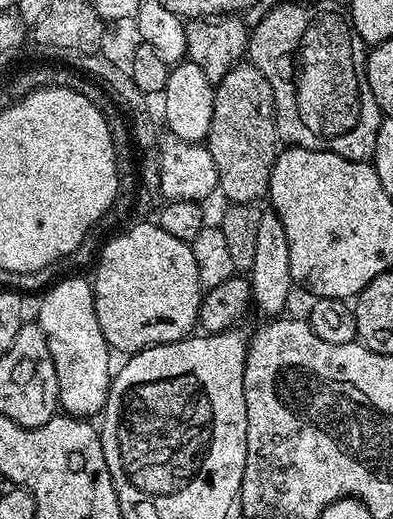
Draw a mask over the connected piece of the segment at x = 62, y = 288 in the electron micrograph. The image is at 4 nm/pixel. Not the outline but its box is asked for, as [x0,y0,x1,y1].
[37,279,113,417]

